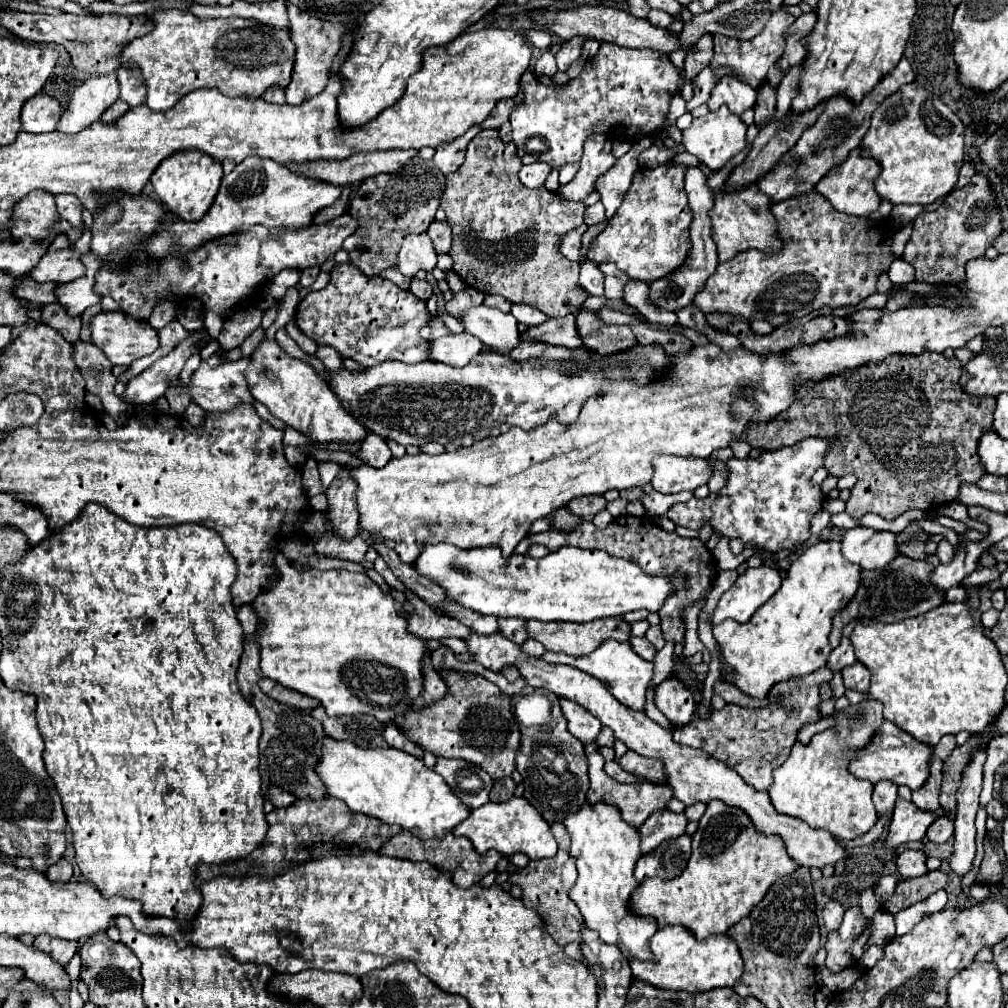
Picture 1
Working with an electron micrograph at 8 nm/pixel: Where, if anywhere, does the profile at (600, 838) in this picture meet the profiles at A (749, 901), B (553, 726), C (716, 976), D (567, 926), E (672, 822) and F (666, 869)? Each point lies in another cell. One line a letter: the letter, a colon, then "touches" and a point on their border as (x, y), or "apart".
A: touches (638, 913)
B: touches (576, 811)
C: touches (650, 950)
D: touches (576, 877)
E: touches (639, 842)
F: touches (634, 869)

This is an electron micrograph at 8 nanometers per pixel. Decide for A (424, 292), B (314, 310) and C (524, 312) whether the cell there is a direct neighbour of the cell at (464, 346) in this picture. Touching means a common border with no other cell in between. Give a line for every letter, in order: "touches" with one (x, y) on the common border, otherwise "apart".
A: apart
B: touches (428, 350)
C: apart

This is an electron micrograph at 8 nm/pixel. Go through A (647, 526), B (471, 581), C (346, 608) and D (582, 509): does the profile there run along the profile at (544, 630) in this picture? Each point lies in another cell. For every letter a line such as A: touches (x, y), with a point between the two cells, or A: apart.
A: apart
B: touches (573, 622)
C: apart
D: apart

